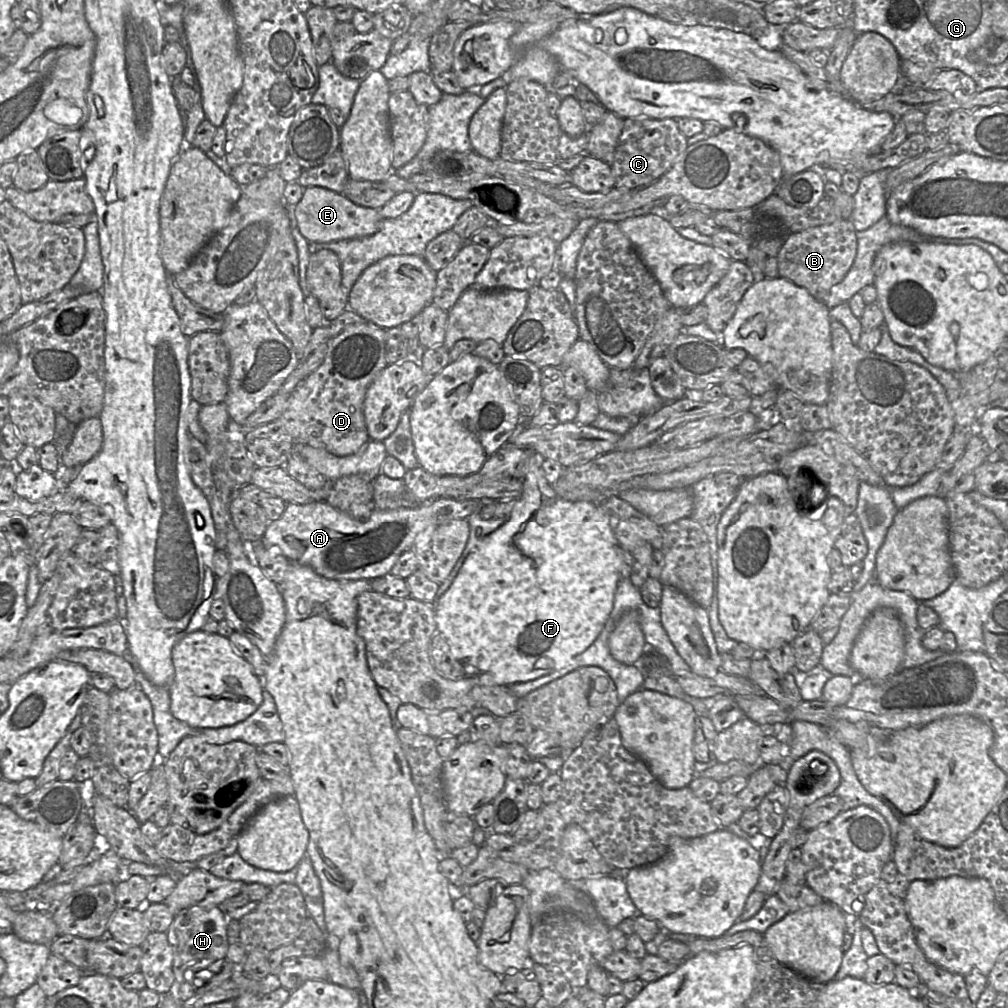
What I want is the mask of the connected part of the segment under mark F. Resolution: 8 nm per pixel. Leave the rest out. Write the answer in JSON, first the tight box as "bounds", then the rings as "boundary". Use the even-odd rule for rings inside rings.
{"bounds":[434,454,619,686],"boundary":[[[533,454],[523,479],[522,494],[519,499],[515,500],[510,518],[481,540],[469,553],[451,586],[434,604],[436,633],[440,633],[445,638],[454,658],[463,666],[465,672],[468,675],[490,674],[498,684],[505,686],[528,682],[550,674],[563,668],[574,656],[585,651],[599,636],[611,613],[619,582],[619,558],[617,555],[619,543],[601,505],[586,501],[571,502],[560,498],[545,479],[542,468],[543,461],[544,458],[540,454]]]}

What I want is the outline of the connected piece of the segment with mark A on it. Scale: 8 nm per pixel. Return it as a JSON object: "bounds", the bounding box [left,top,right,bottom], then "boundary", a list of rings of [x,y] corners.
{"bounds":[262,498,480,581],"boundary":[[[438,498],[417,507],[403,507],[394,510],[373,510],[367,520],[356,520],[327,502],[311,501],[305,505],[286,504],[280,519],[269,522],[262,545],[278,549],[290,562],[312,568],[320,576],[338,581],[373,580],[390,574],[398,558],[412,549],[416,536],[430,526],[440,526],[451,520],[467,520],[480,506],[480,500],[455,500]]]}

